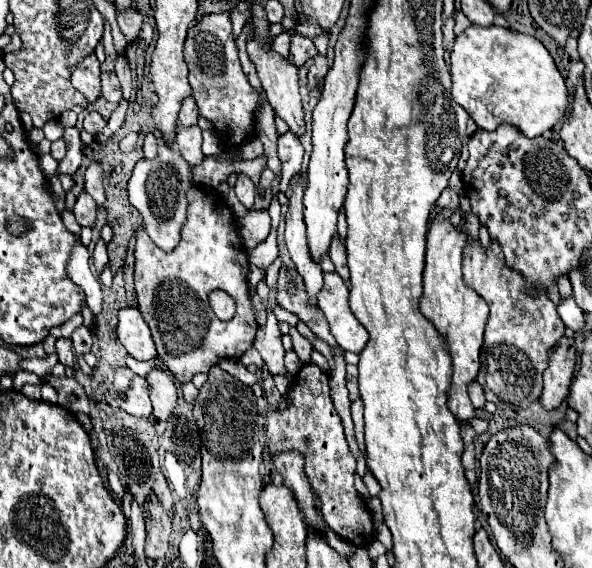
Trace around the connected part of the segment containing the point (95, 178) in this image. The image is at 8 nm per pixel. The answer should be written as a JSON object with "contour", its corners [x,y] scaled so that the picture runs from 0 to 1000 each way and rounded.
{"contour":[[[155,289],[149,299],[145,299],[145,327],[142,335],[159,349],[159,356],[166,363],[176,363],[179,356],[179,345],[176,345],[176,327],[172,327],[172,292],[169,289]]]}

